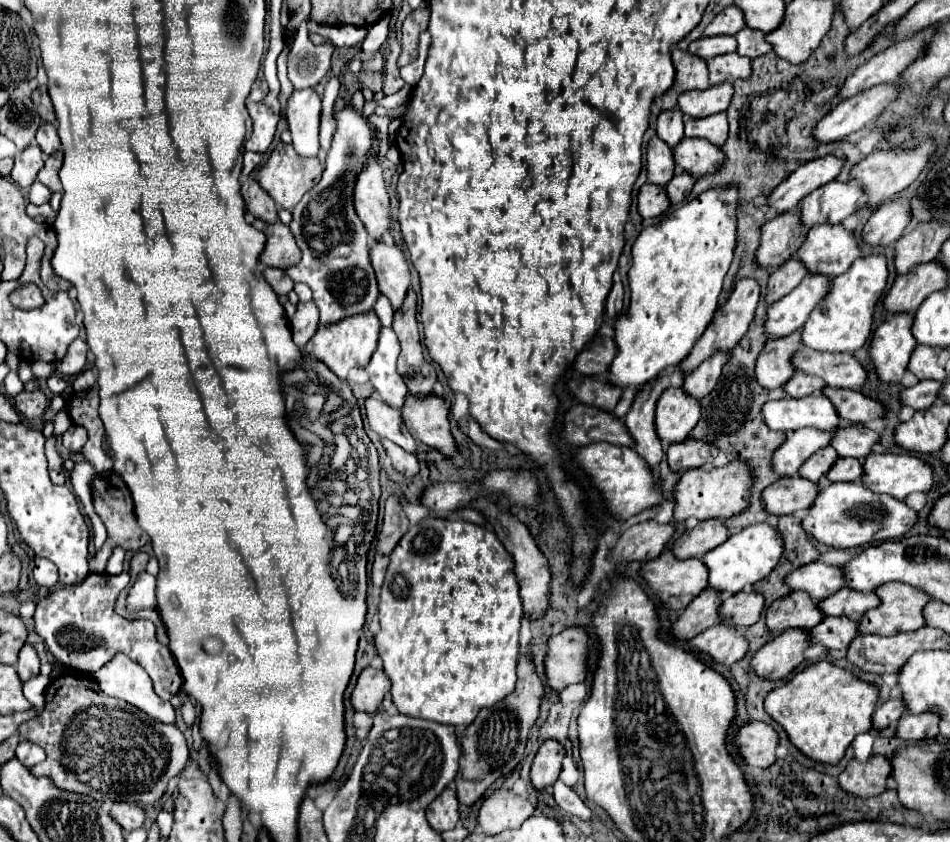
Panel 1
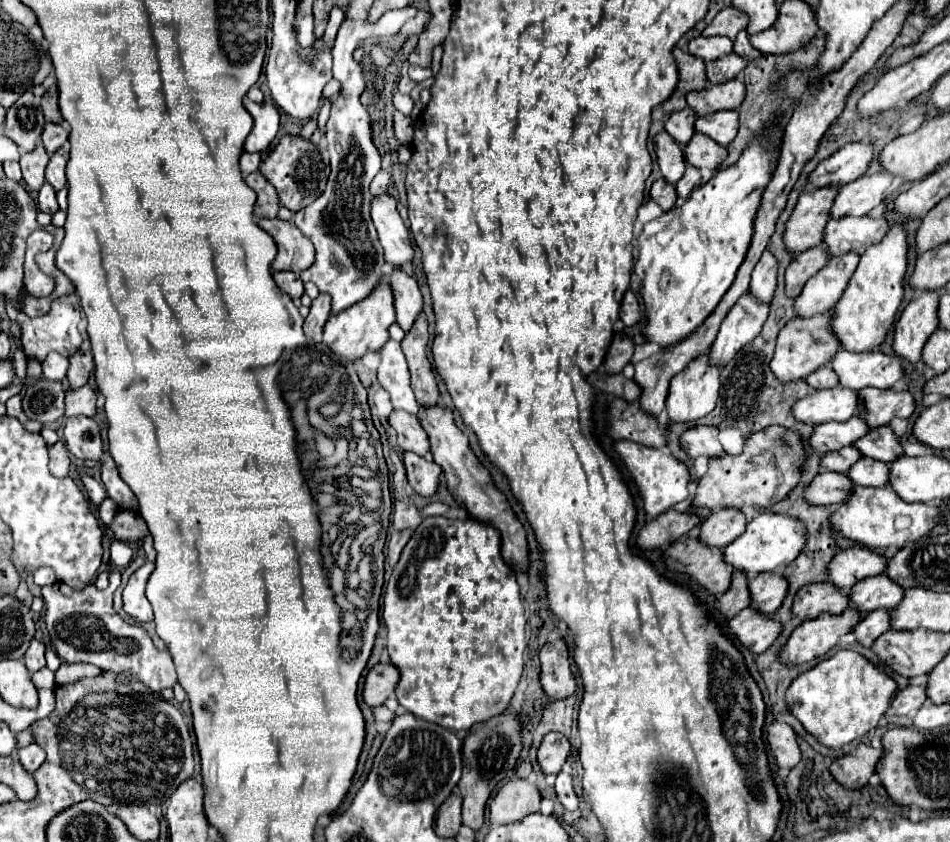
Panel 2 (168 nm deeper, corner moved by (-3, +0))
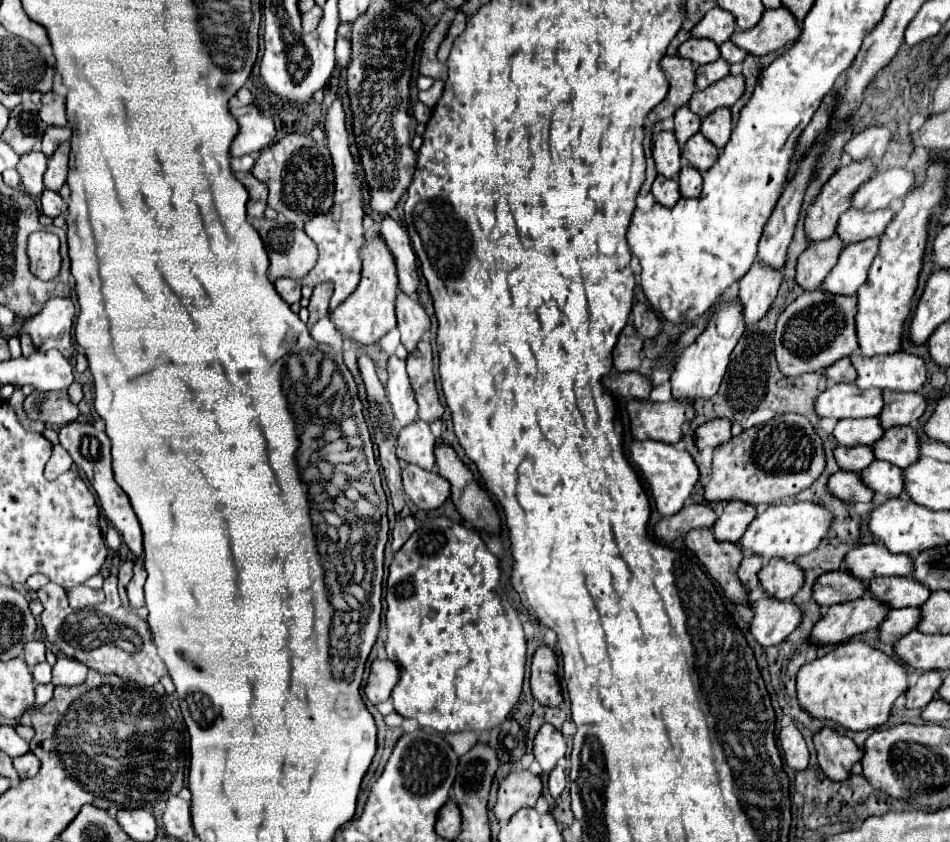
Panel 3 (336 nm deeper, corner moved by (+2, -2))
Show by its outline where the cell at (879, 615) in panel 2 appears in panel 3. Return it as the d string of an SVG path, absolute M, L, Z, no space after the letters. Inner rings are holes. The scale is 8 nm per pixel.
M905 607L905 609L891 609L889 615L883 619L879 629L879 641L881 643L895 643L903 635L907 635L911 629L915 629L919 621L919 609L917 607Z

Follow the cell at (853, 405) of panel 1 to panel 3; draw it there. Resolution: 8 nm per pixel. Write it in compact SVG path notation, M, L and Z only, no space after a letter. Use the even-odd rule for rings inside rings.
M883 391L883 403L885 407L881 409L881 427L897 427L897 425L909 425L917 421L925 407L927 401L919 393L899 393L899 391Z

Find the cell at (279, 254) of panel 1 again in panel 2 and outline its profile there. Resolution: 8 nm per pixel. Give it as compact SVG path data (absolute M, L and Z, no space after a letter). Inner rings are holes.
M258 219L258 225L272 235L278 245L278 255L272 263L272 271L304 271L314 263L316 251L312 241L290 221L282 219Z

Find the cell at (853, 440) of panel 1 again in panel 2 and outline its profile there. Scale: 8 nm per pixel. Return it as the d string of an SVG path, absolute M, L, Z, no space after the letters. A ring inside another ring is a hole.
M876 427L870 433L854 443L864 457L872 457L884 463L892 463L904 455L904 449L892 431L892 427Z

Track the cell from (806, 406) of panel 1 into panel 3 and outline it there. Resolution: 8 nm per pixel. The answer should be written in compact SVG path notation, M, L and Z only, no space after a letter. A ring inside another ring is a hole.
M853 383L831 385L815 399L815 413L819 417L833 417L833 419L877 417L881 407L883 399L879 389L861 391Z

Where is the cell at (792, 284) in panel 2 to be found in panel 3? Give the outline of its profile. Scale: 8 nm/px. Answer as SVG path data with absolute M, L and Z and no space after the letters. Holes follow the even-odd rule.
M833 235L825 241L815 241L811 243L797 259L795 267L795 279L797 285L803 291L815 291L819 289L821 281L829 275L829 271L835 267L837 257L843 249L843 241Z

